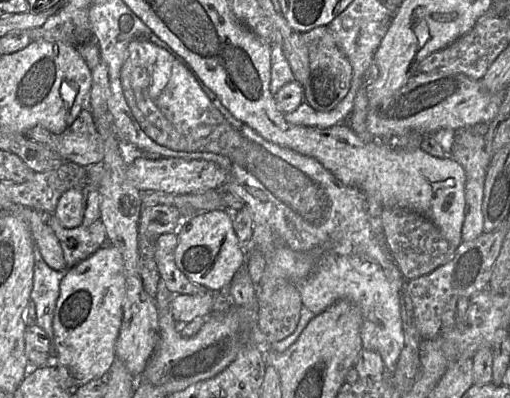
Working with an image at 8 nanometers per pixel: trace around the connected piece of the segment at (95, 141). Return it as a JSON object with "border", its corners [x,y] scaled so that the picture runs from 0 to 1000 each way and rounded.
{"border":[[[173,271],[161,276],[143,309],[118,337],[69,317],[47,339],[57,352],[110,379],[129,407],[175,420],[200,410],[204,399],[204,367]]]}

